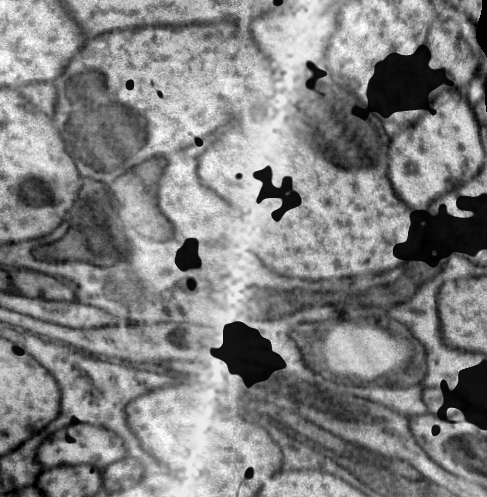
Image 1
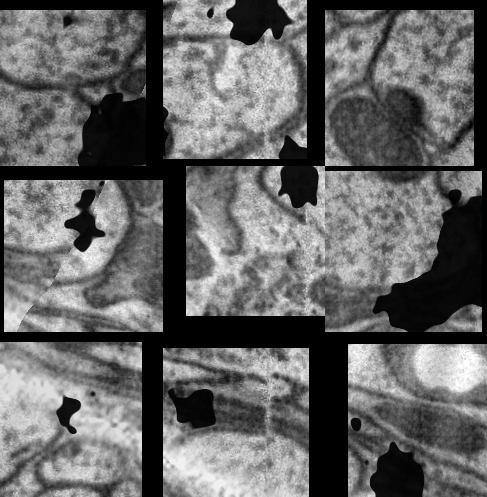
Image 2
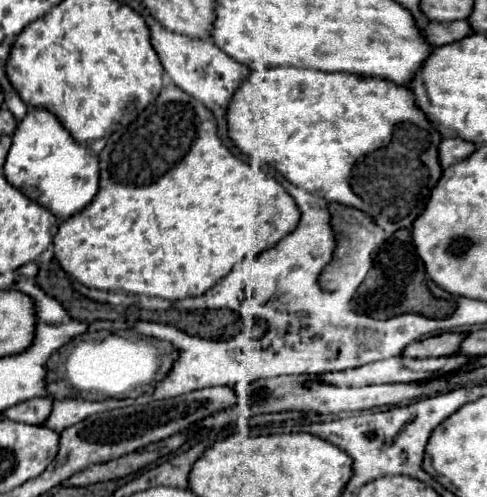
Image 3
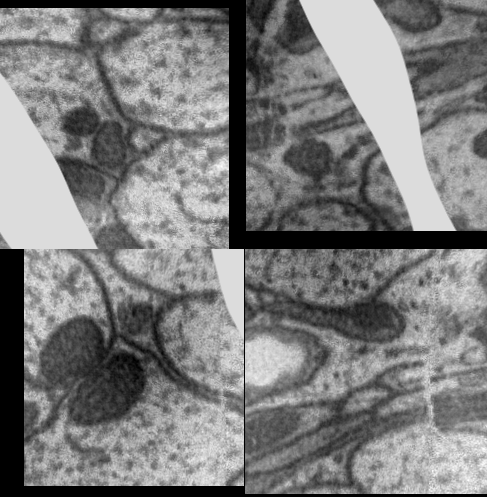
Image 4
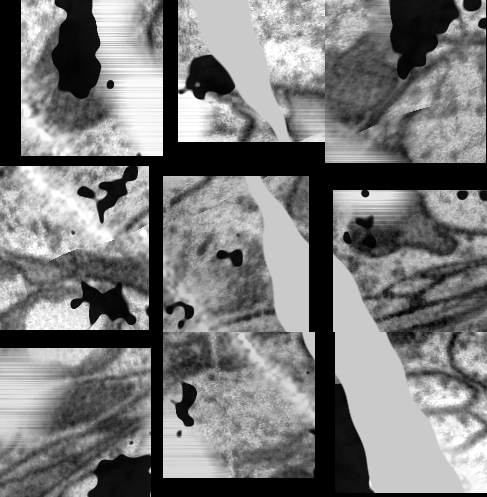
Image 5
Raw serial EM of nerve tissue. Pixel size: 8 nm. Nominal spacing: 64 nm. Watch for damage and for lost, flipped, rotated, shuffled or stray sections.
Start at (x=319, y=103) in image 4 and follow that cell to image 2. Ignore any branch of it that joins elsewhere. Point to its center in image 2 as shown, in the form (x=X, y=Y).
(x=61, y=327)

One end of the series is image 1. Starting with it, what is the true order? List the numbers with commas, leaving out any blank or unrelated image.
1, 3, 2, 5, 4

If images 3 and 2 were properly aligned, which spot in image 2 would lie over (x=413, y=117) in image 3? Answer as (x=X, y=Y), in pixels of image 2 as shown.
(x=135, y=64)

